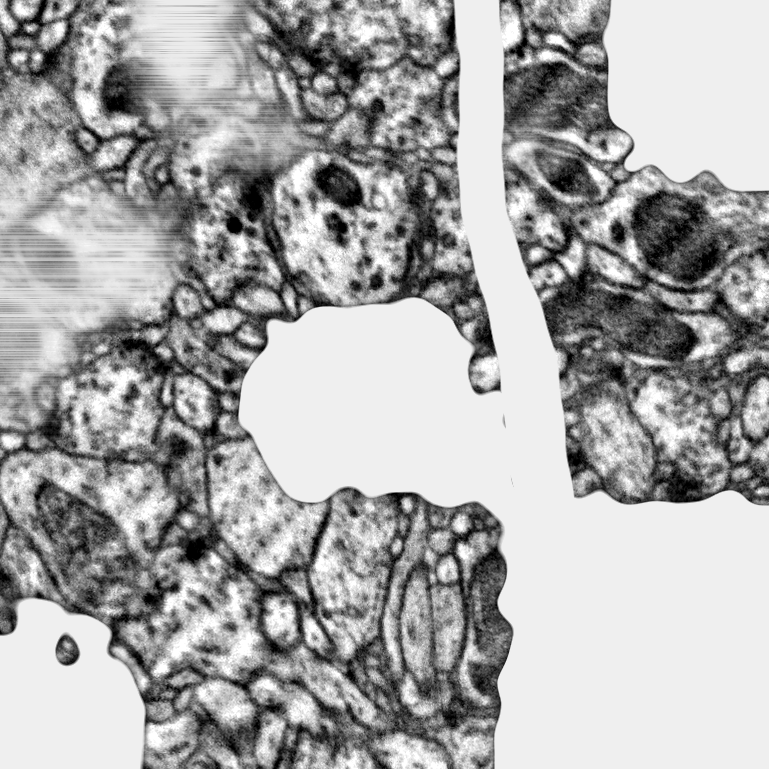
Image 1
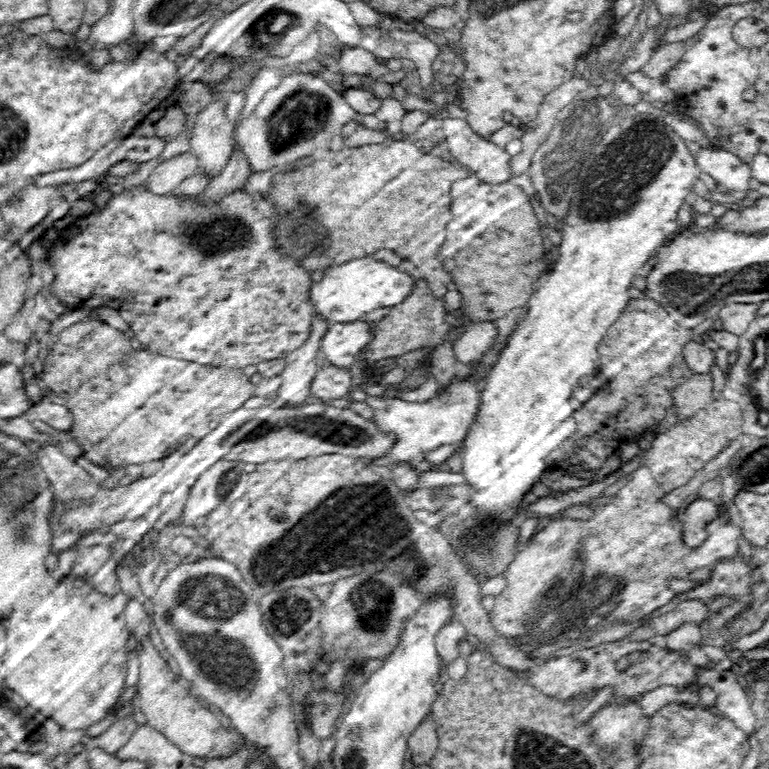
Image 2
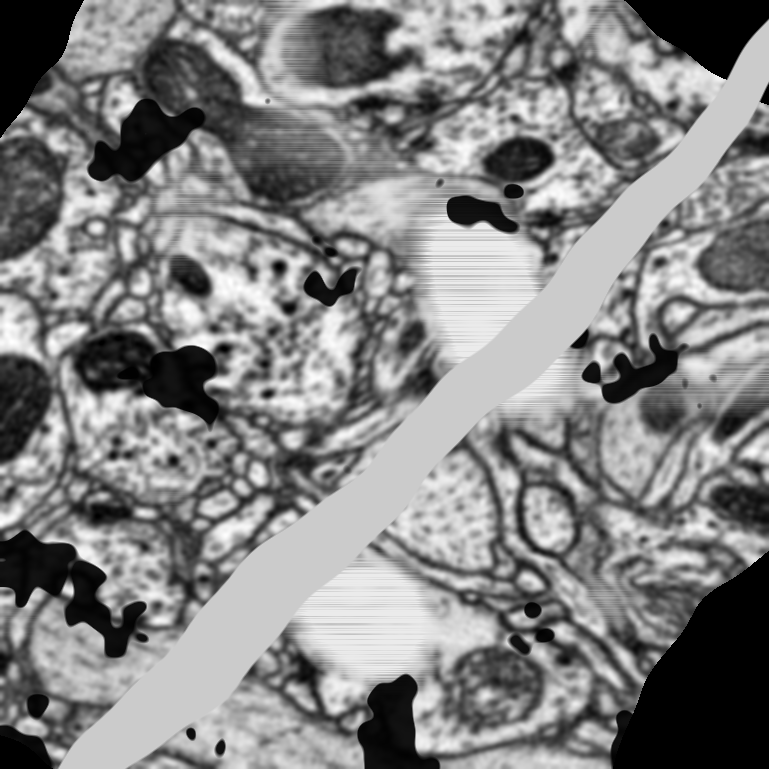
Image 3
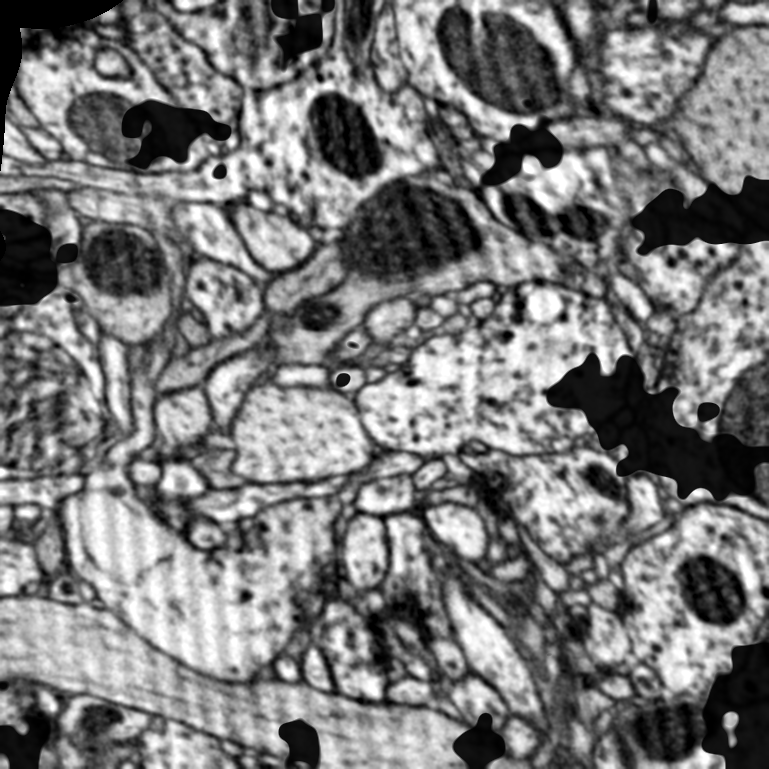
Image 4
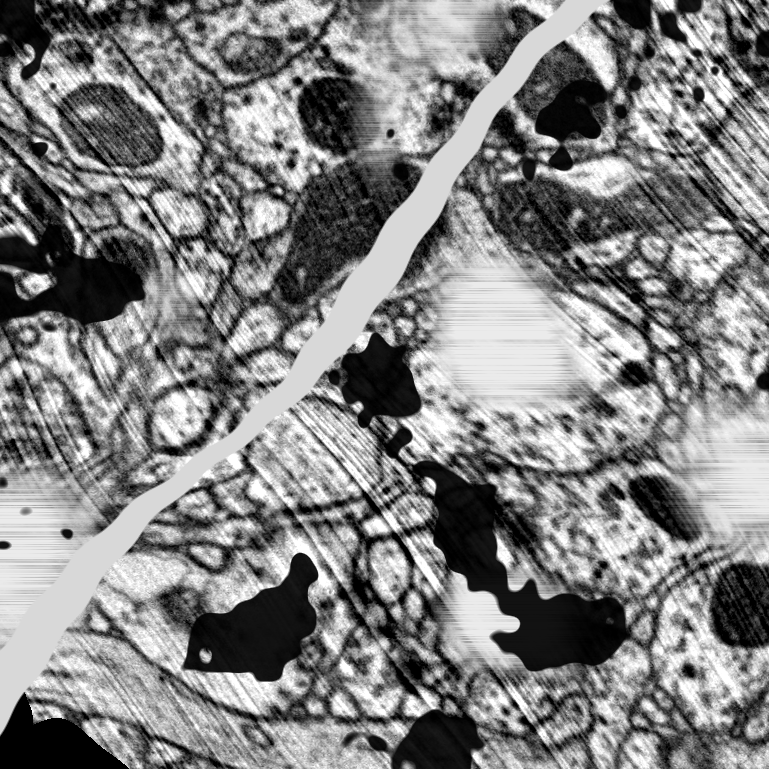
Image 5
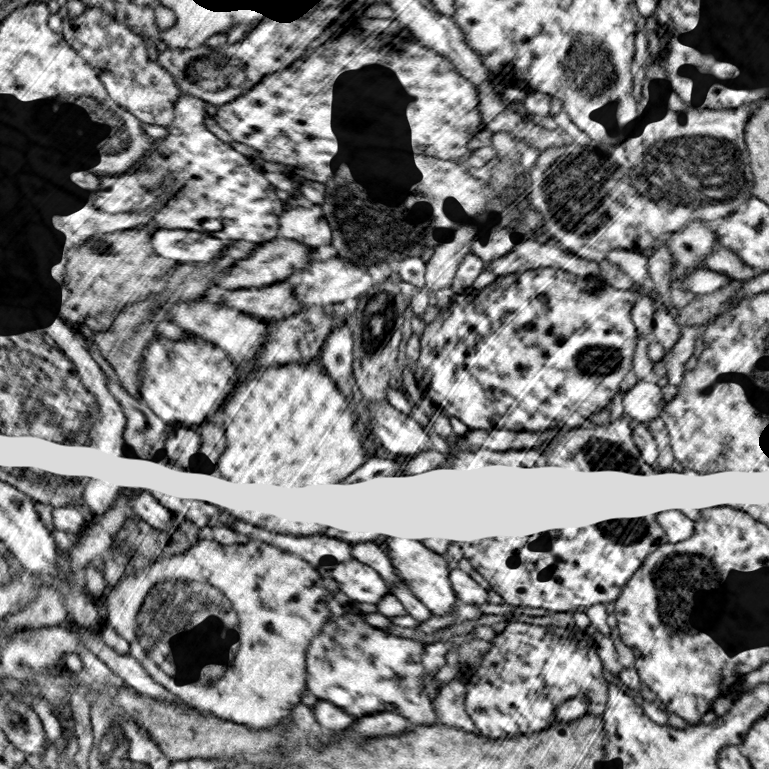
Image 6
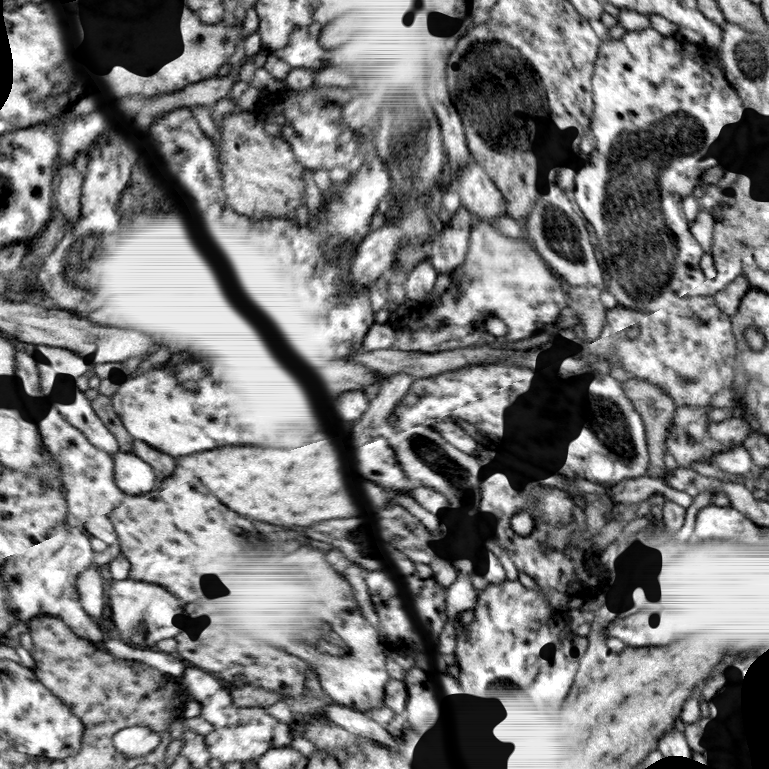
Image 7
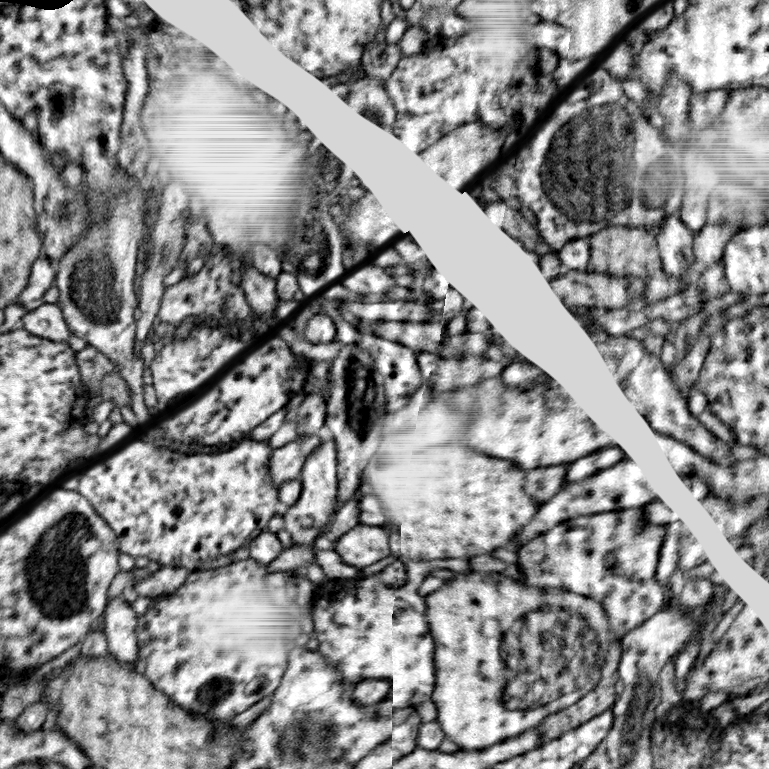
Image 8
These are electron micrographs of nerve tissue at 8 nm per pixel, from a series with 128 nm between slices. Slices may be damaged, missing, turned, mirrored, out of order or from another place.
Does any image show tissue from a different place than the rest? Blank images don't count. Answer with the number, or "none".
2

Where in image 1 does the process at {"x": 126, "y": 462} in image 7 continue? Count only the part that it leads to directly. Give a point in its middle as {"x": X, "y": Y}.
{"x": 281, "y": 622}

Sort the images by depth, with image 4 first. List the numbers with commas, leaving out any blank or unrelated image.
4, 5, 3, 6, 8, 1, 7

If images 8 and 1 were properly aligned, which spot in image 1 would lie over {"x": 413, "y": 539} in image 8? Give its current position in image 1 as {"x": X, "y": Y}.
{"x": 233, "y": 456}

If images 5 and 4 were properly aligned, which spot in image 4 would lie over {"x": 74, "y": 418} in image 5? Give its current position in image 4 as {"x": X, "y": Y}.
{"x": 85, "y": 392}

